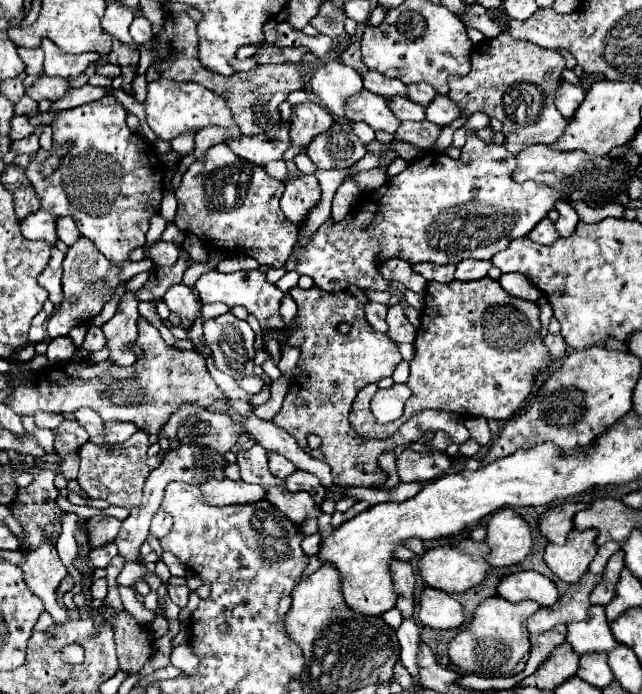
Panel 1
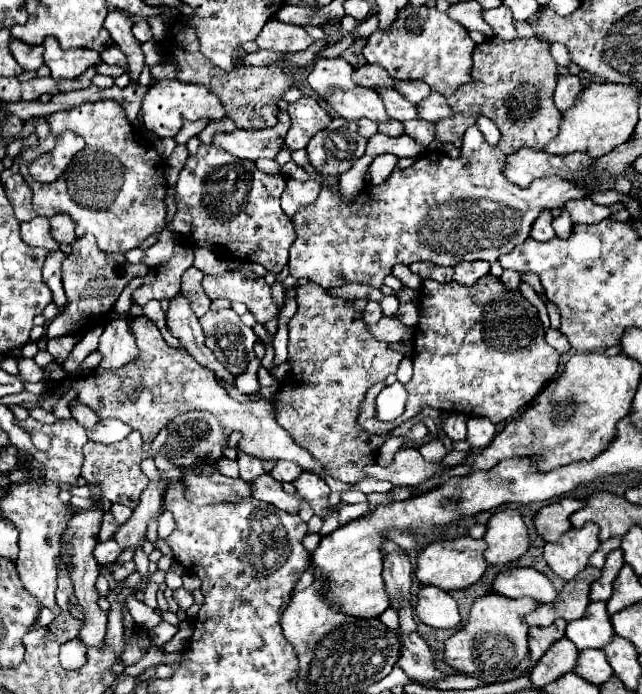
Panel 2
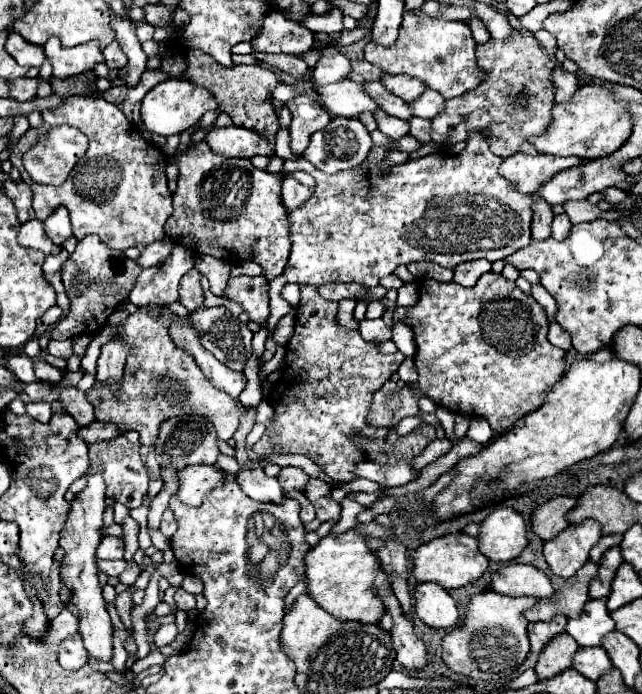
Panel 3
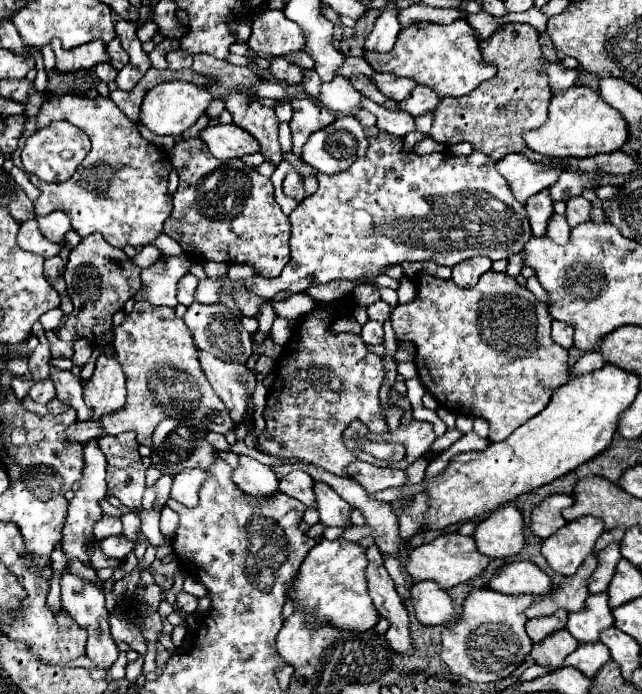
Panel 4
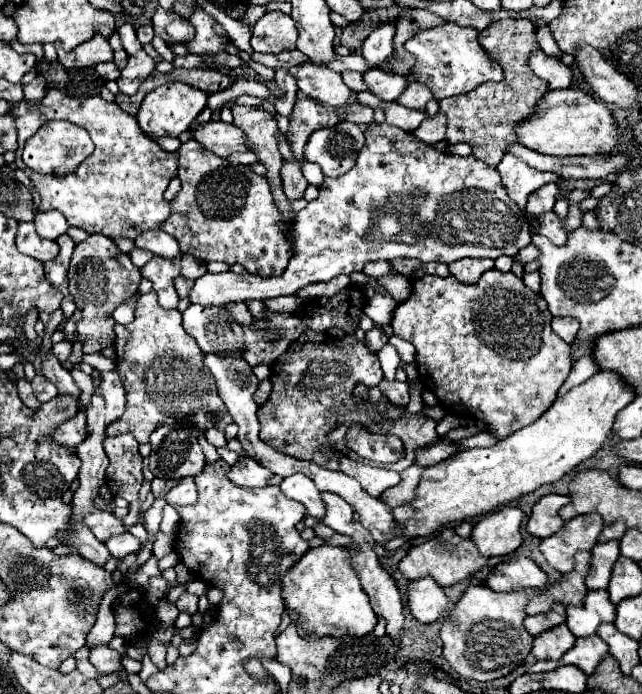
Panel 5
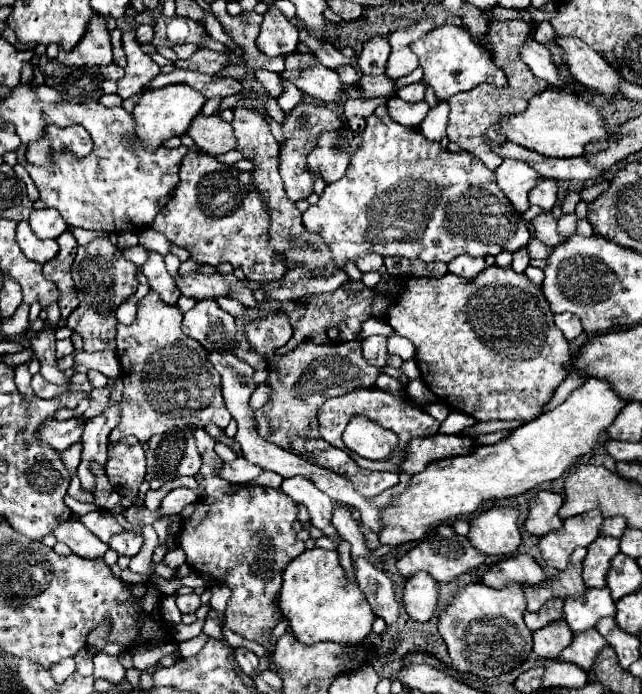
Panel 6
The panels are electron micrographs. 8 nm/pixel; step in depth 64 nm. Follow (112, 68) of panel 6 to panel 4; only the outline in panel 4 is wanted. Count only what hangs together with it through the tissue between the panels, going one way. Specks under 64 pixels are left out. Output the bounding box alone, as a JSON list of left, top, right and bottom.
[96,62,118,82]

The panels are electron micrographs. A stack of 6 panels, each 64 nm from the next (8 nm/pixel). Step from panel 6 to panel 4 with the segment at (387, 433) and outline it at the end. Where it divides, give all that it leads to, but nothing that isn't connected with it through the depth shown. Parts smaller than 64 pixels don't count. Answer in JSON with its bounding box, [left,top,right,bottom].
[358,440,406,462]

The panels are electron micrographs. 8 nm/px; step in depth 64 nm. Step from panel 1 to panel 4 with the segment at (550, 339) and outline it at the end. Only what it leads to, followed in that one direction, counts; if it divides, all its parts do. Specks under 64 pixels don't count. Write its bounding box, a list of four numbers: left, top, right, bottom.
[552,320,574,348]

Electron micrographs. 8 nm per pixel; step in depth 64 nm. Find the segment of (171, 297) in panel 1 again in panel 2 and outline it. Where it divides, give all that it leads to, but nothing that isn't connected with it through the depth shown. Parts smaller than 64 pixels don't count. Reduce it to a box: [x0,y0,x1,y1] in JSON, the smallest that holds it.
[166,294,234,386]

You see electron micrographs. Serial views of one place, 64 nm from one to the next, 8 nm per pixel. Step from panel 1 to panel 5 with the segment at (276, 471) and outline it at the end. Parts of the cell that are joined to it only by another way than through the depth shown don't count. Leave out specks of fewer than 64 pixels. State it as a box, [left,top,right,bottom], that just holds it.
[280,474,326,522]

